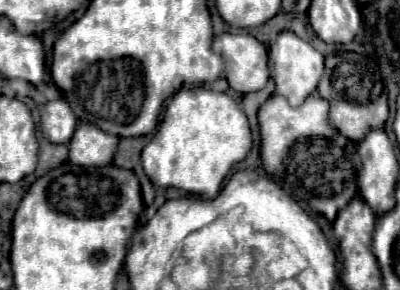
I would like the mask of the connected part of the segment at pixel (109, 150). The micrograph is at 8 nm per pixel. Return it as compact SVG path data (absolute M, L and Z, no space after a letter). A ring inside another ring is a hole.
M78 124L70 140L70 160L78 166L108 166L114 158L120 138L98 130L98 126Z

